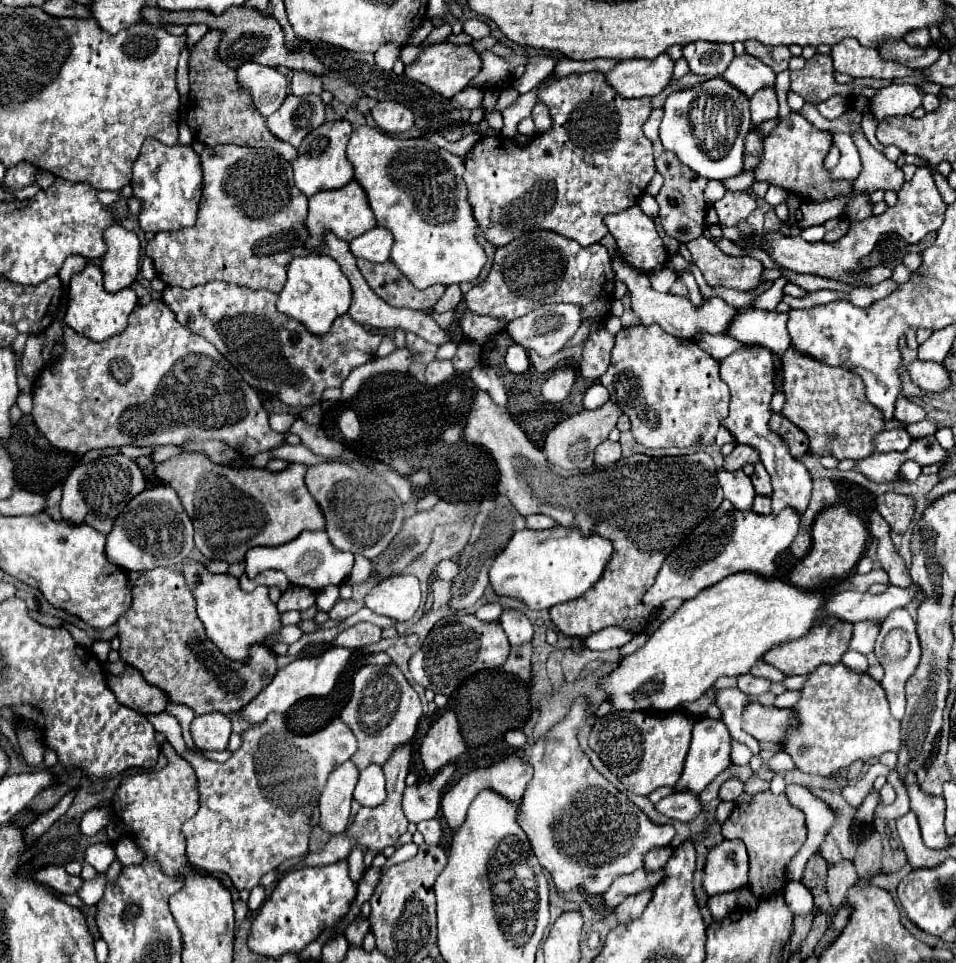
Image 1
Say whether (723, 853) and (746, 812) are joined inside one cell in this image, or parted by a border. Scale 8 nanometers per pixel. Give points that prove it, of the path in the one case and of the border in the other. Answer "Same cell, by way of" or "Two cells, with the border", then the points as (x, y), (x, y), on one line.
Two cells, with the border (724, 839), (733, 840), (739, 838), (746, 845), (748, 860), (750, 863), (750, 869), (748, 872), (748, 886)

